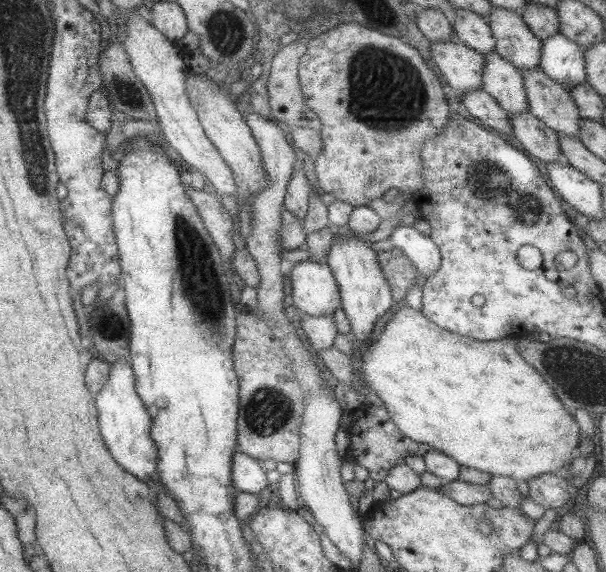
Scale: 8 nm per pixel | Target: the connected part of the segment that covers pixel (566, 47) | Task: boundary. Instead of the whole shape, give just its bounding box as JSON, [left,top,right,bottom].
[538,31,586,89]

